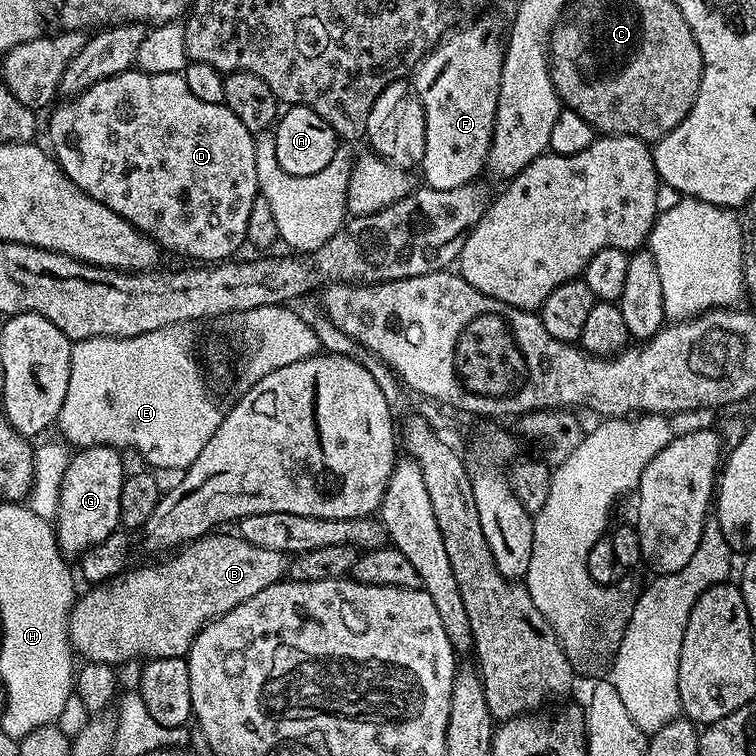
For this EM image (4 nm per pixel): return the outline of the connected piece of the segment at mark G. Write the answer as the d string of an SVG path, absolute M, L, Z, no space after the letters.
M99 444L93 448L81 448L69 459L54 521L56 541L65 557L83 556L121 527L120 503L126 469L120 456L123 455L117 449Z

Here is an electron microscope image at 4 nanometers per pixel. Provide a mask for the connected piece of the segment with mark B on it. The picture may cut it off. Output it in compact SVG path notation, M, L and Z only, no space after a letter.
M209 534L207 536L201 536L199 540L185 543L171 558L161 559L164 560L161 564L152 564L149 568L134 569L135 567L133 567L131 570L125 571L119 578L113 579L103 586L89 587L87 589L89 592L86 593L85 596L83 593L83 595L77 599L76 603L72 606L72 612L68 615L68 640L72 643L73 653L75 653L77 657L84 656L80 658L94 664L110 664L113 666L120 666L123 660L132 660L135 656L144 656L143 658L187 657L194 638L202 631L208 621L214 620L217 616L226 614L230 610L234 610L234 606L246 602L246 598L254 598L254 594L266 590L266 586L279 584L281 580L287 577L290 560L285 553L279 552L278 550L262 550L258 546L250 546L250 542L246 542L239 534L232 534L232 536L216 535L217 534Z

